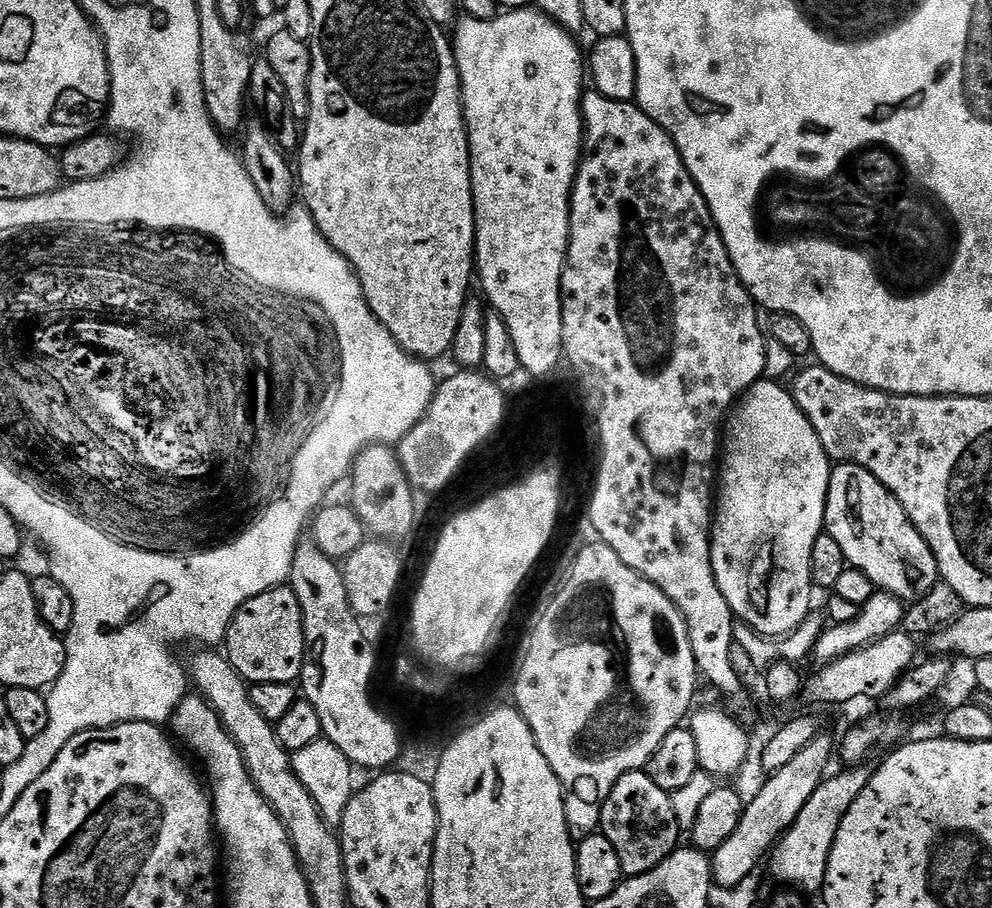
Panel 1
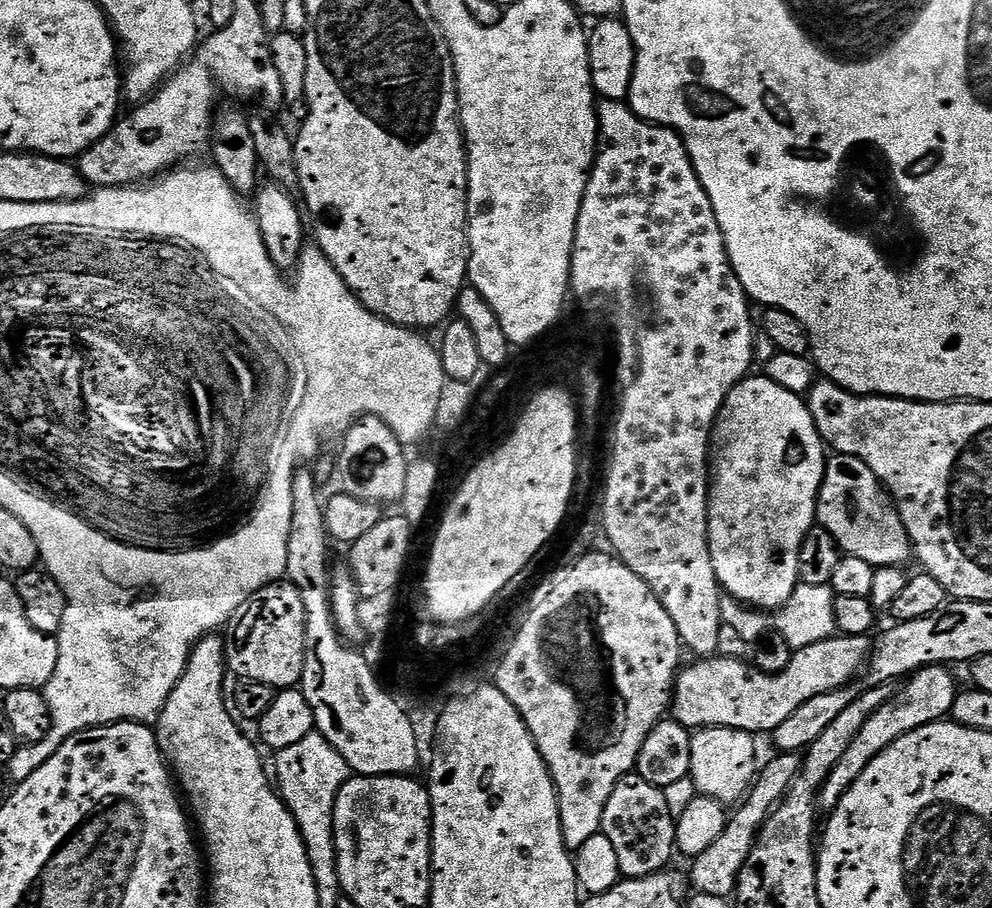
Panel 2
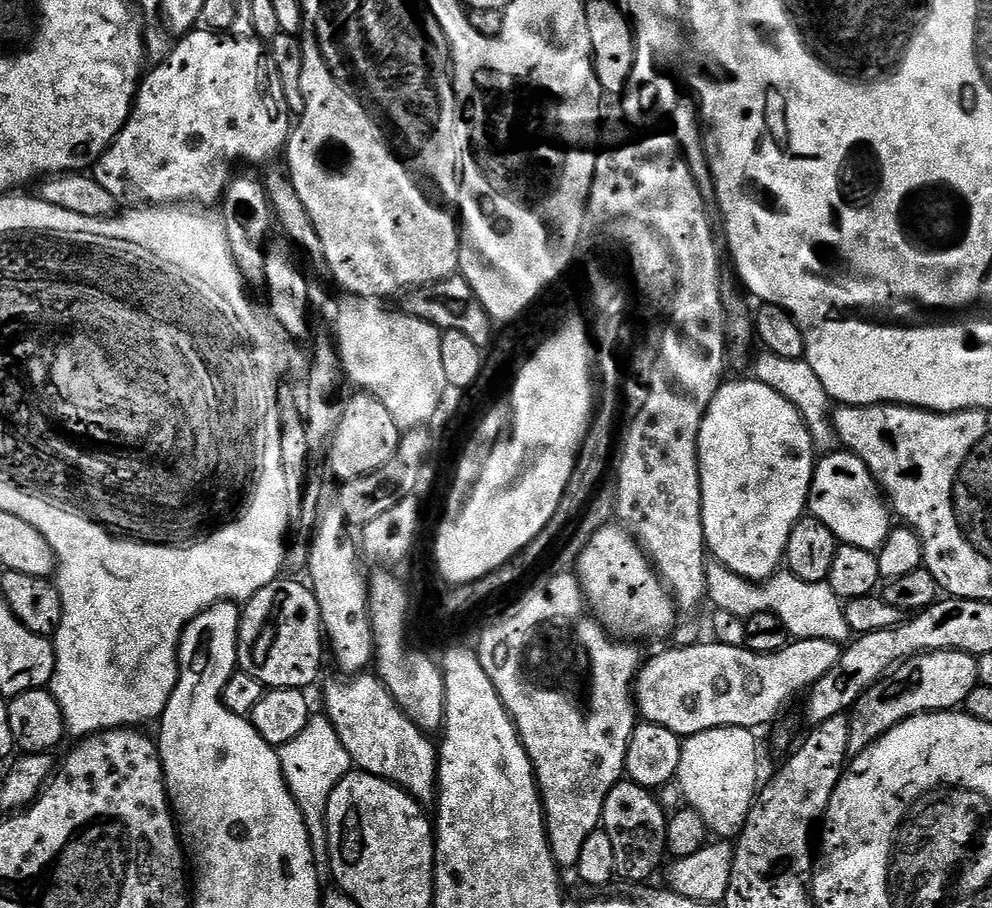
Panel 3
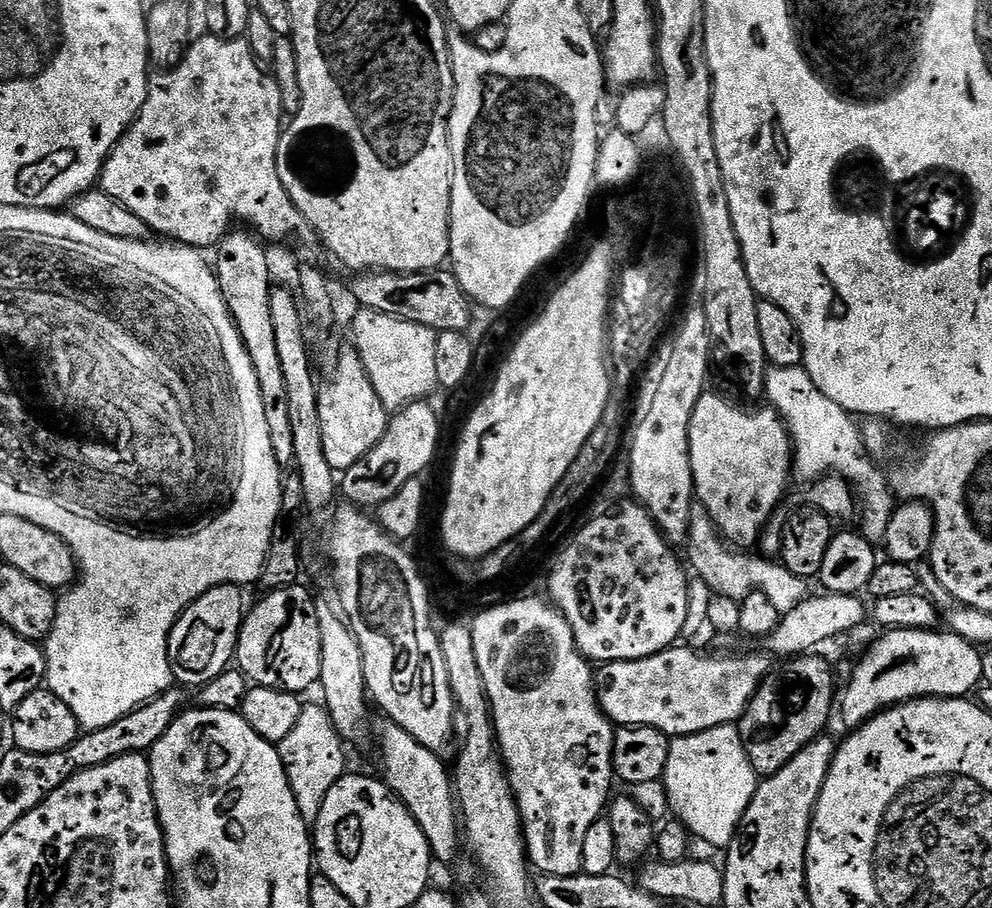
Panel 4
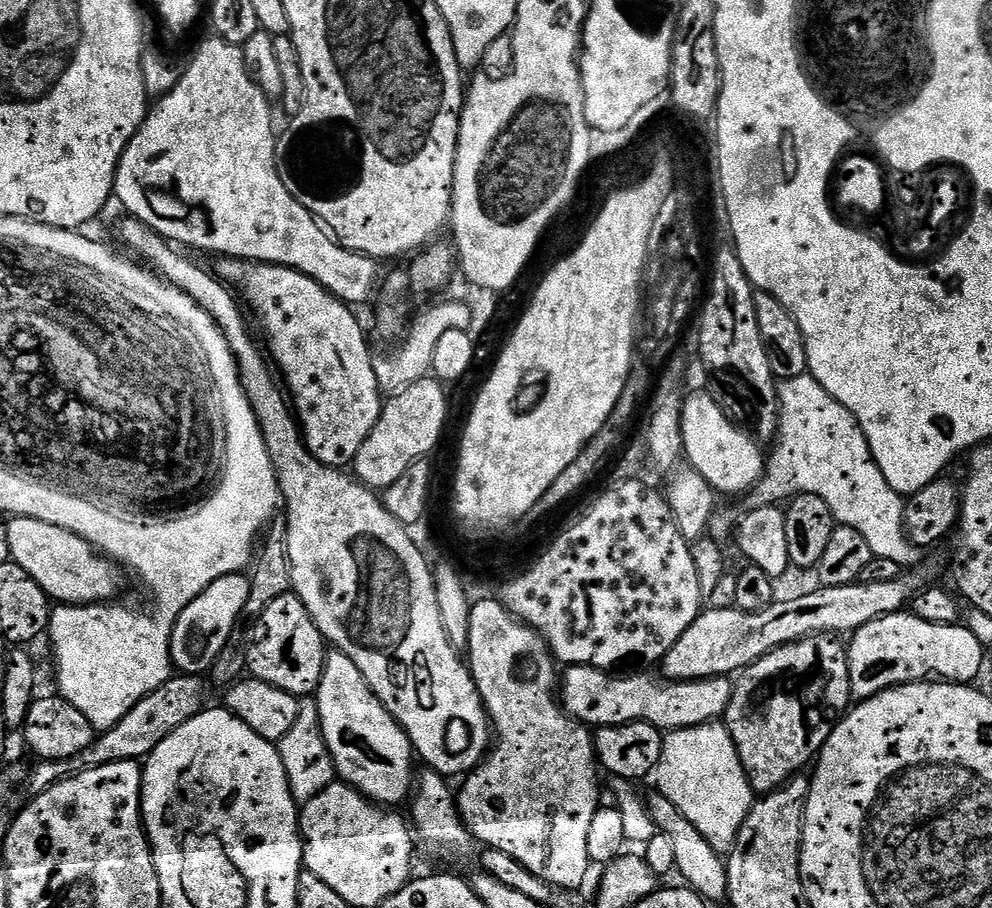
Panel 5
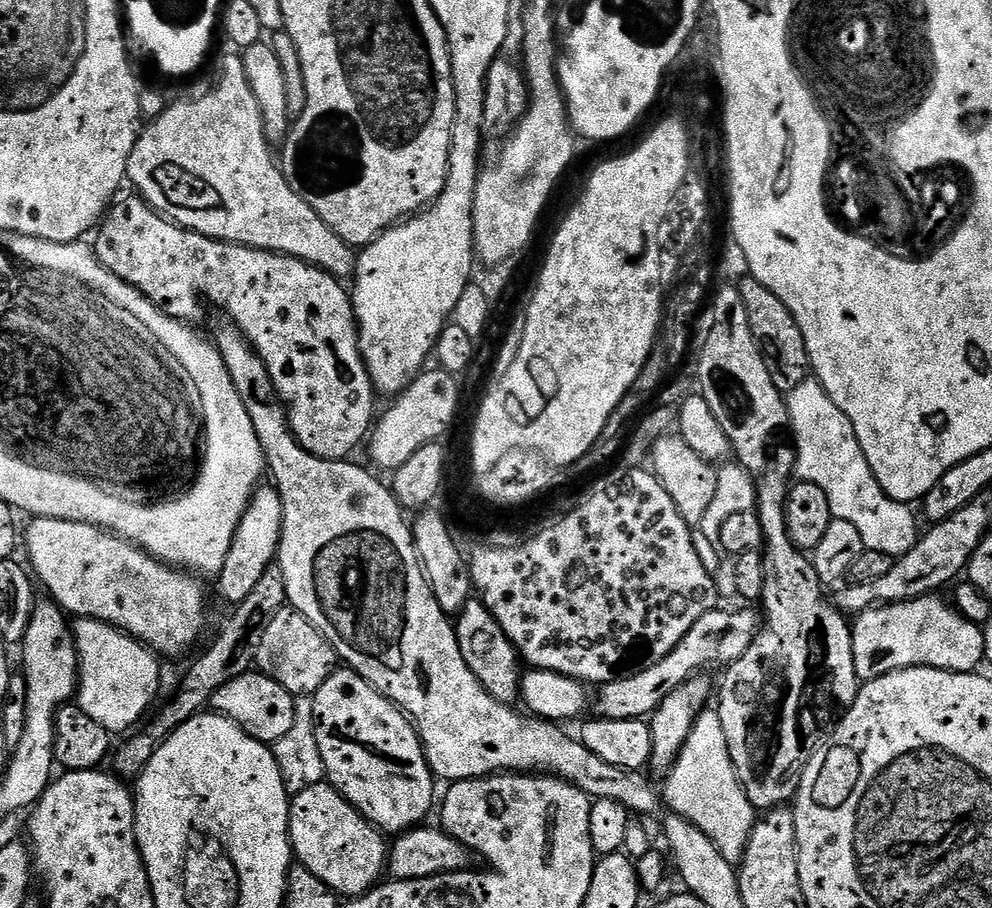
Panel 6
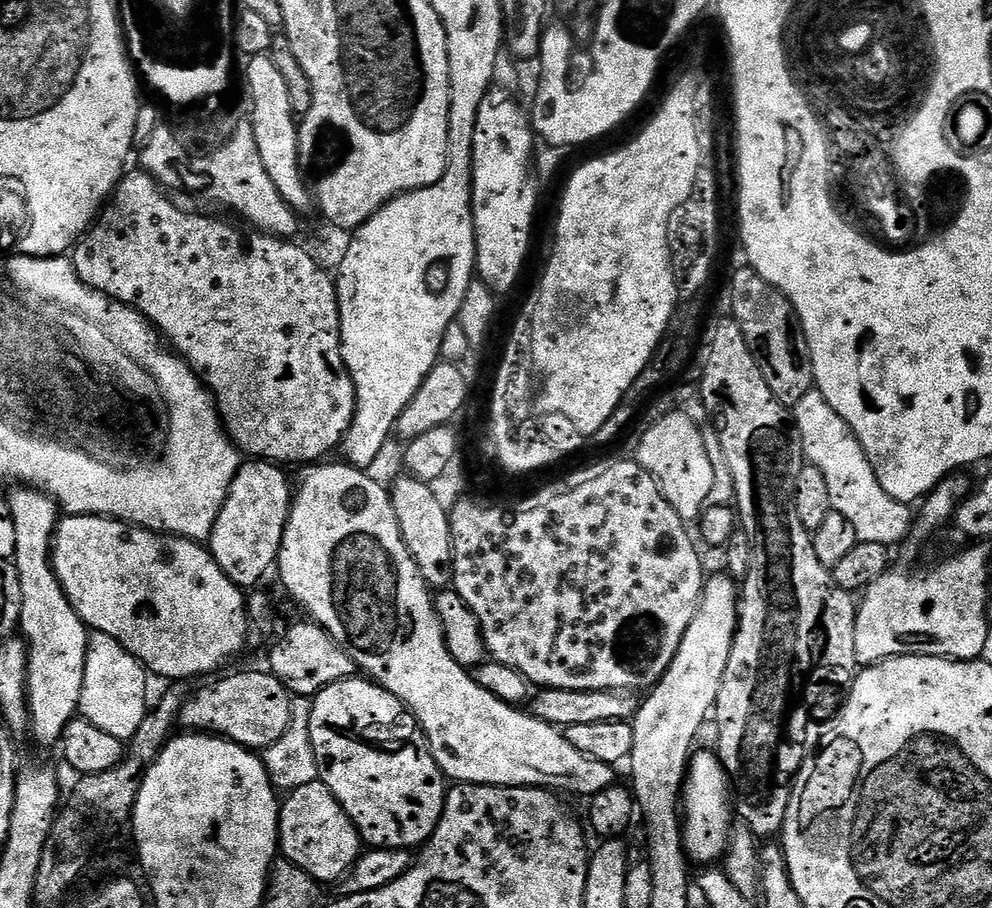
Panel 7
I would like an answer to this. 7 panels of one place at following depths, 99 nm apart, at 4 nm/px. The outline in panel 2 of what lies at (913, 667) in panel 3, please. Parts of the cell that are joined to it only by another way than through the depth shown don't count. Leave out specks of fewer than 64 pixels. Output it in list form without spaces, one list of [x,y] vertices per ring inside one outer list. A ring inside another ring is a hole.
[[[931,664],[929,668],[919,668],[903,681],[904,689],[901,692],[899,689],[877,712],[866,718],[866,726],[858,730],[858,734],[846,749],[846,754],[838,758],[838,766],[834,766],[834,770],[820,788],[818,804],[821,809],[836,808],[842,794],[846,794],[846,790],[850,790],[854,782],[858,782],[858,774],[862,774],[862,770],[866,770],[866,766],[870,766],[870,762],[874,762],[874,758],[878,758],[878,754],[886,750],[886,746],[922,726],[945,719],[951,713],[958,691],[952,672],[951,667],[943,664]]]

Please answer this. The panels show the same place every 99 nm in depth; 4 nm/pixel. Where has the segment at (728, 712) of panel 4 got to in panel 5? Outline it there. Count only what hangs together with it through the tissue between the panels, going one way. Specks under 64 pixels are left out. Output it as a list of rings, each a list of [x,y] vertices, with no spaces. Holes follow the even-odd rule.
[[[569,665],[560,680],[560,702],[567,714],[590,728],[605,728],[606,725],[630,724],[636,720],[653,724],[661,731],[676,731],[690,726],[706,724],[719,719],[728,708],[732,697],[733,683],[727,677],[712,677],[710,680],[668,681],[648,674],[628,676],[625,679],[600,668],[584,665]]]

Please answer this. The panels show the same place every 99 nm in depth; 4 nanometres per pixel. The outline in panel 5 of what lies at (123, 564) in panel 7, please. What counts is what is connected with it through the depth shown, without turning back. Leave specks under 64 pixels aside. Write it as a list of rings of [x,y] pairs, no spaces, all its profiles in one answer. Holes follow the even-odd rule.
[[[14,516],[8,521],[10,557],[53,601],[61,604],[103,604],[117,599],[126,572],[101,554],[90,542],[62,526],[38,522],[38,518]]]

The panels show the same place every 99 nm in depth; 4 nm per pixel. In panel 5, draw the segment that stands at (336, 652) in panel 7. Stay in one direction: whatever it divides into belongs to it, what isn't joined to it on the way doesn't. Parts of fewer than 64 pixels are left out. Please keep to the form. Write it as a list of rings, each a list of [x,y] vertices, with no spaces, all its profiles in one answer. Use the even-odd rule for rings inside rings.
[[[288,591],[266,606],[265,612],[250,629],[250,639],[246,647],[247,671],[255,679],[286,690],[297,698],[315,693],[324,673],[326,641],[310,610],[306,610],[295,592]]]

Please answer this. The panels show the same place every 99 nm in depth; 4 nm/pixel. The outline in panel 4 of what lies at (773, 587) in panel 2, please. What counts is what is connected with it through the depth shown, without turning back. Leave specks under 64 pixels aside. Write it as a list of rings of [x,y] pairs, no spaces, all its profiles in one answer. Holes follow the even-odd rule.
[[[705,391],[698,398],[698,406],[694,406],[694,414],[690,418],[690,462],[696,500],[699,507],[708,511],[709,518],[729,545],[755,545],[761,539],[771,516],[781,507],[780,503],[788,492],[788,479],[793,479],[792,439],[788,437],[788,428],[775,408],[763,406],[757,412],[743,412],[742,409],[735,408],[740,406],[731,399],[713,392]]]

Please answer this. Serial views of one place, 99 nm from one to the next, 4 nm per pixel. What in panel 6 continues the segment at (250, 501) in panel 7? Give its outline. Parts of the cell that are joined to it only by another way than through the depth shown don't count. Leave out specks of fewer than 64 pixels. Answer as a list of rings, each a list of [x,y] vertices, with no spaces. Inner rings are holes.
[[[257,487],[252,493],[252,501],[240,519],[234,542],[230,542],[230,554],[215,581],[222,599],[228,606],[235,606],[249,598],[254,586],[261,581],[268,567],[274,564],[280,551],[280,531],[284,528],[284,514],[280,507],[280,494],[275,487]]]

